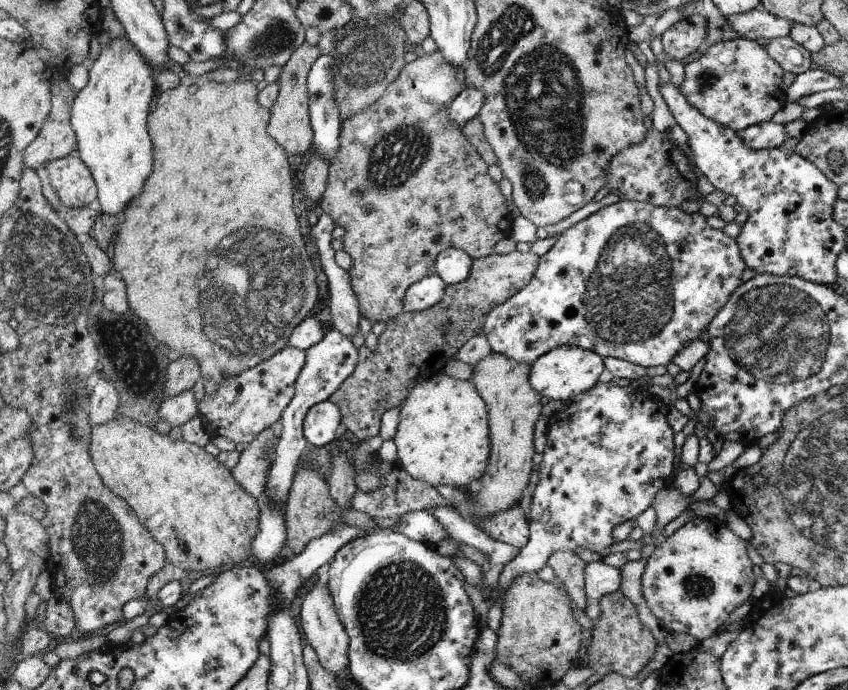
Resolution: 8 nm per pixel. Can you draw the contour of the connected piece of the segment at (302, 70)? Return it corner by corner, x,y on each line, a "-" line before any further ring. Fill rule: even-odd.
305,41
298,50
292,52
290,60
282,67
280,77
277,79
279,94
275,104
270,108
270,125
268,132
273,136
273,140
285,147
286,152
292,155
304,155
310,153
308,148
312,144
312,120
309,114
309,90
308,74
312,72
313,66
321,57
318,46
310,46

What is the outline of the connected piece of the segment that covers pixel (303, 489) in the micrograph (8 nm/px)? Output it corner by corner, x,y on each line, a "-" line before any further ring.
302,463
298,464
296,474
292,480
292,486
285,501
286,529
288,546
295,555
304,551
314,538
324,536
337,524
345,523
354,528
378,528
374,520
368,514
349,508
340,508
338,502
330,495
329,484
324,474
316,468
305,468

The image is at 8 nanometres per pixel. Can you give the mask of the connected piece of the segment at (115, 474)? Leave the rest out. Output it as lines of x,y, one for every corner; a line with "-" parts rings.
118,416
108,424
93,428
91,456
106,485
138,512
142,523
166,546
168,562
176,564
182,574
191,572
199,577
206,570
251,562
261,510
250,493
233,478
232,472
204,448
185,440
172,440
169,434
159,434
156,428
137,419
126,416
122,420

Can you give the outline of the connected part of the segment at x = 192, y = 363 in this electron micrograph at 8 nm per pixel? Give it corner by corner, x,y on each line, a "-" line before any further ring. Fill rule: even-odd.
179,357
169,368
167,398
192,390
202,380
200,362
196,358

